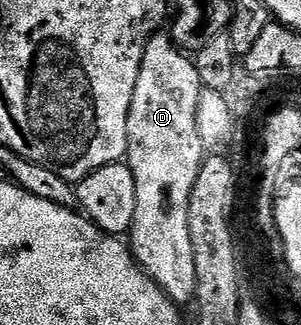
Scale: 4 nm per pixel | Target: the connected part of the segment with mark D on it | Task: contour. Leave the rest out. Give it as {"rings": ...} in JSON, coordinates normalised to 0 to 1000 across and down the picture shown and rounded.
{"rings":[[[532,95],[492,123],[485,157],[472,169],[472,206],[458,218],[458,255],[445,268],[445,305],[432,317],[432,354],[425,357],[425,468],[419,474],[419,505],[439,517],[445,563],[452,566],[452,634],[445,637],[445,674],[432,708],[432,763],[439,788],[449,791],[455,815],[492,843],[525,886],[588,945],[611,945],[621,926],[635,929],[651,908],[651,825],[645,822],[645,748],[631,735],[631,698],[625,695],[625,640],[631,637],[631,600],[645,588],[645,563],[658,551],[664,520],[681,502],[684,449],[658,415],[658,305],[671,283],[671,265],[658,243],[648,185],[615,154],[591,148],[571,129],[568,111],[555,98]]]}

